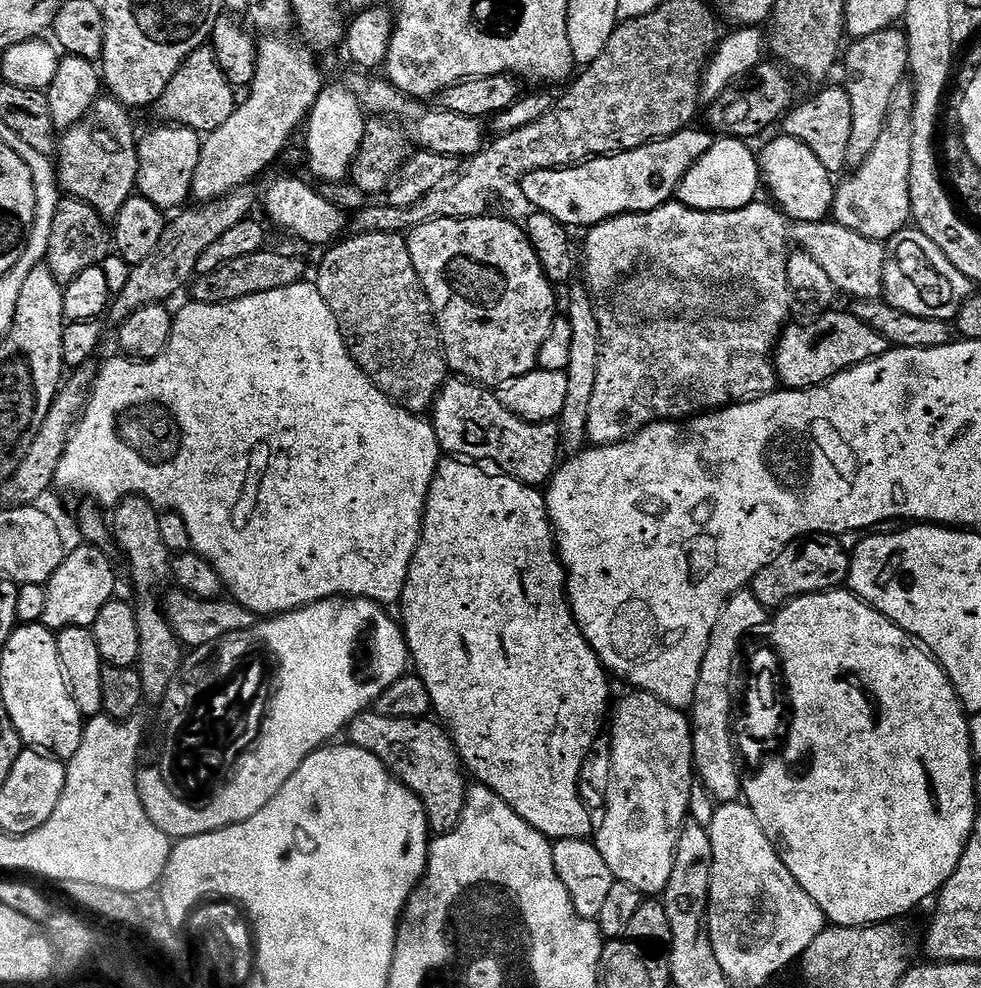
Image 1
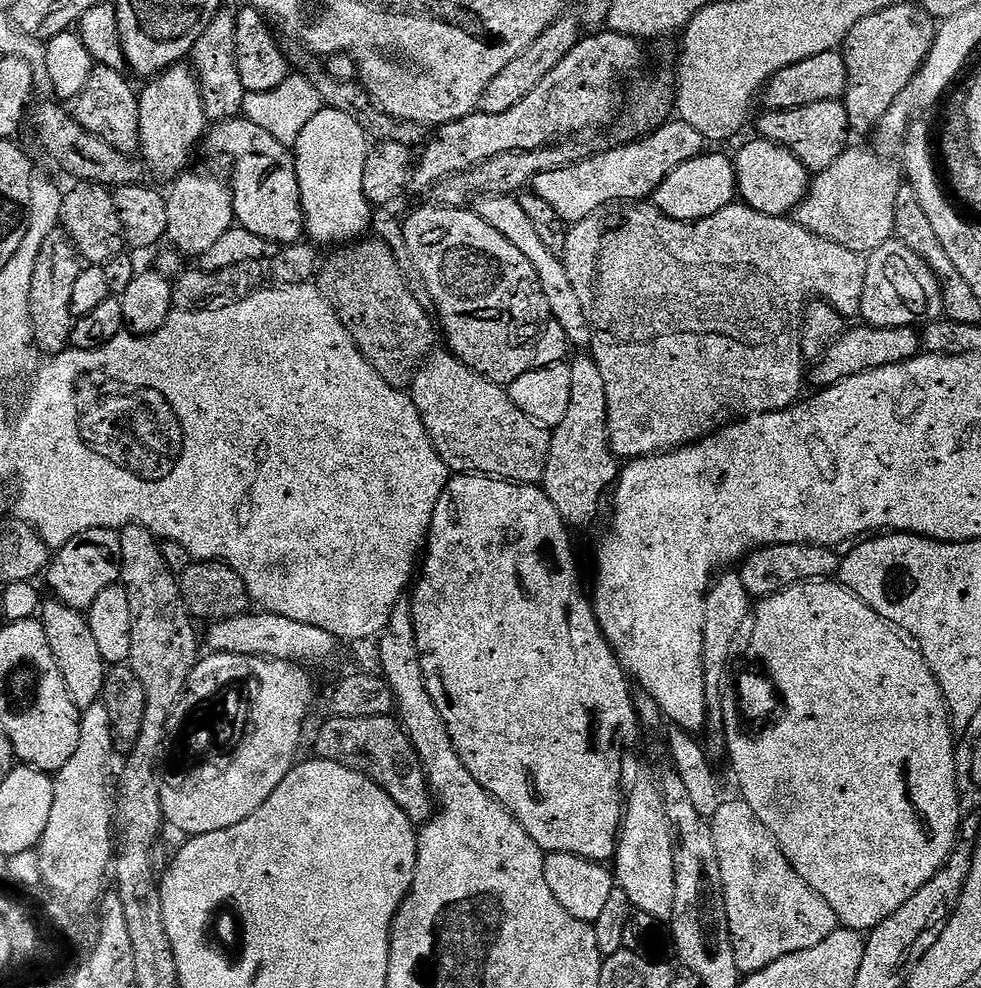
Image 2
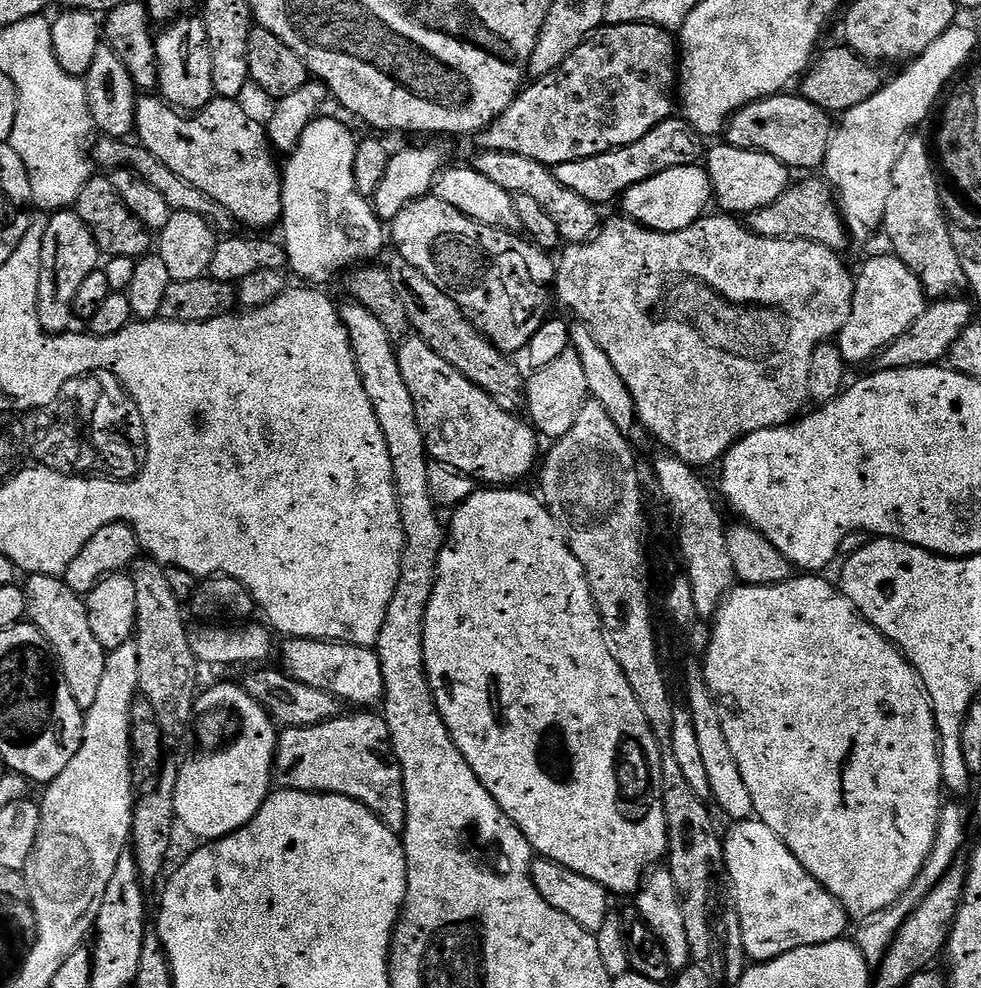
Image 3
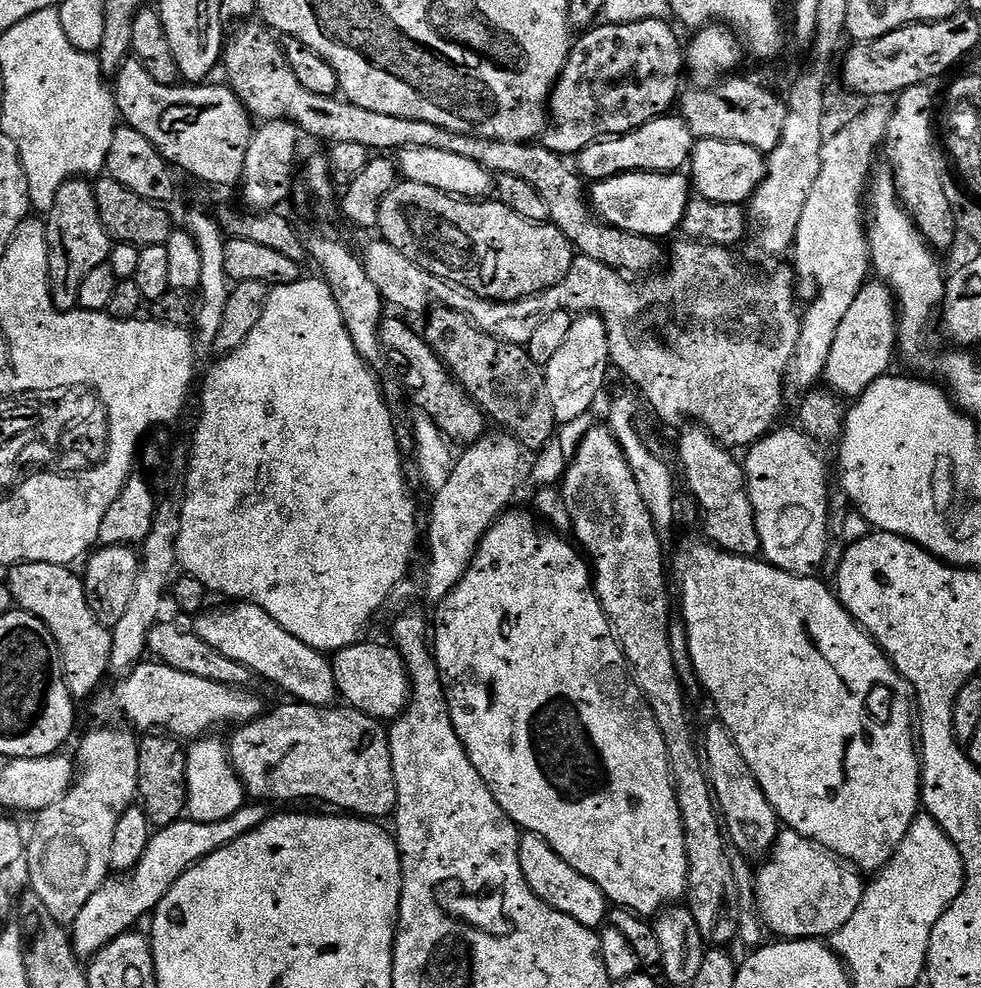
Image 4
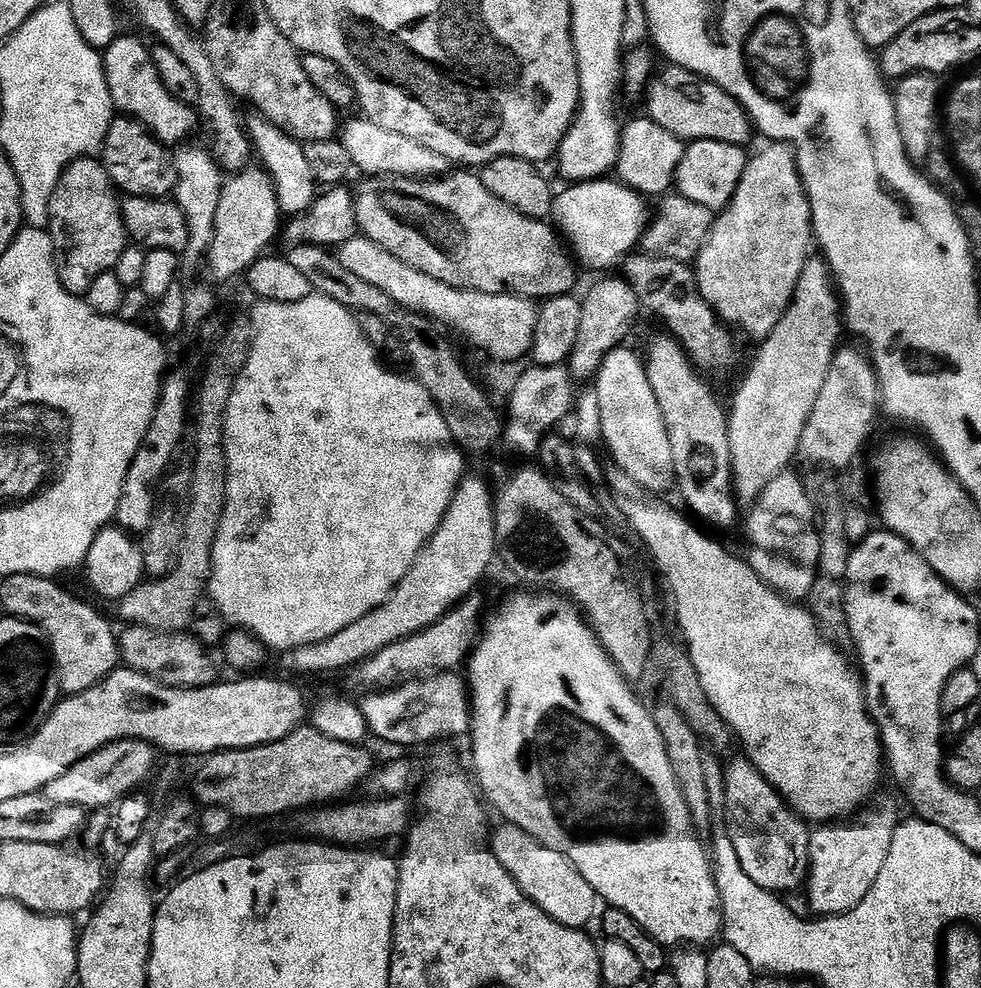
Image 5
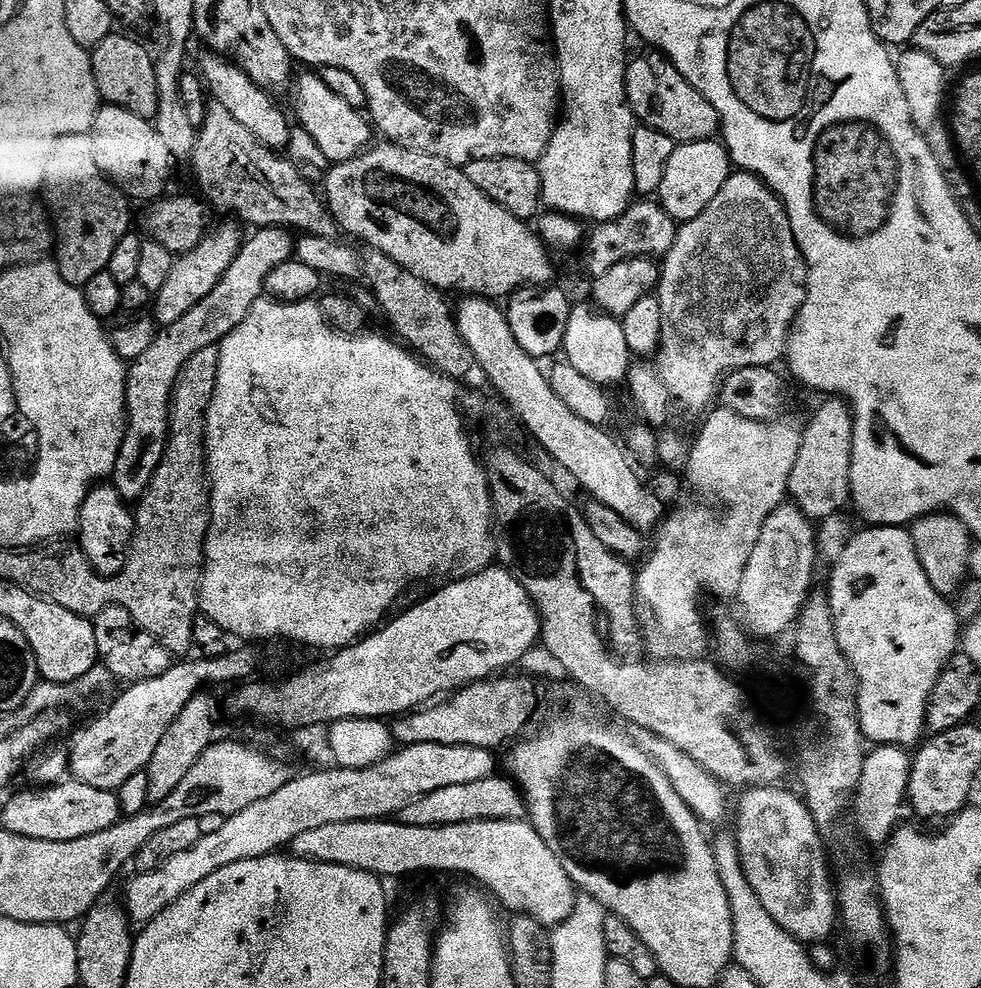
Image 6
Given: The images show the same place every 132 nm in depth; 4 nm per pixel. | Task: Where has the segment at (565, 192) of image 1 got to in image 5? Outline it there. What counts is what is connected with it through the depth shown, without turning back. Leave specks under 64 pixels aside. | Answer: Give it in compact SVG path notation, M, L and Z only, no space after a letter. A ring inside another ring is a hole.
M650 118L643 119L632 120L628 125L623 125L614 172L619 182L640 193L642 197L660 198L673 187L686 144L674 134L670 134L670 130L658 126L658 122Z

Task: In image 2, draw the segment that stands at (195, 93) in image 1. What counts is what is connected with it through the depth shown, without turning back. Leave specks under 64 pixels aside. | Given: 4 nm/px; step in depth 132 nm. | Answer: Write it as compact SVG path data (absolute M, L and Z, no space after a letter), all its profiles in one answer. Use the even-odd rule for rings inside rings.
M221 10L202 30L202 38L194 42L190 57L191 67L200 81L200 97L204 99L204 114L212 122L235 120L245 111L242 78L238 78L236 61L236 12Z

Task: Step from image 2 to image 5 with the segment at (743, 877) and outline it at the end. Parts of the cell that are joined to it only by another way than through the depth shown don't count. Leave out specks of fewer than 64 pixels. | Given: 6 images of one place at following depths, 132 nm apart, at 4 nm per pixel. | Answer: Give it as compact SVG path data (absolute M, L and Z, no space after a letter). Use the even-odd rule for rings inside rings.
M884 804L880 812L866 813L864 824L848 823L852 822L821 823L811 829L808 838L806 893L809 906L820 918L846 914L854 910L866 894L870 894L870 886L874 886L890 854L890 842L894 842L898 817L890 805Z

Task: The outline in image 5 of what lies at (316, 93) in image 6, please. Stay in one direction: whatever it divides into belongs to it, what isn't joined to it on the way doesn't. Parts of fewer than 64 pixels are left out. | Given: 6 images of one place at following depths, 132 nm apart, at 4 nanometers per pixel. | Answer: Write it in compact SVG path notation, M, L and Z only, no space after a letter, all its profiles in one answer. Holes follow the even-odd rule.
M359 118L360 120L352 120L348 125L342 128L342 143L346 154L350 154L353 169L364 171L365 177L370 176L411 176L413 178L439 178L449 171L450 162L446 158L442 158L442 154L434 154L434 150L430 150L426 146L422 146L414 139L413 136L406 134L394 134L394 130L386 130L382 126L378 126L372 120L367 118Z

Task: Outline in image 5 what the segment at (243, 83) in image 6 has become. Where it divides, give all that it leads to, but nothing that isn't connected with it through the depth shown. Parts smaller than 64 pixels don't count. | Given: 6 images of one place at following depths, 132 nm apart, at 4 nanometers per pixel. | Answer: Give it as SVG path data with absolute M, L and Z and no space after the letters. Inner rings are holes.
M252 114L249 120L247 117L246 131L258 160L260 156L259 163L263 165L272 179L273 190L276 191L281 213L291 218L311 208L318 195L318 182L314 178L314 170L310 170L310 162L306 162L304 144L259 114Z

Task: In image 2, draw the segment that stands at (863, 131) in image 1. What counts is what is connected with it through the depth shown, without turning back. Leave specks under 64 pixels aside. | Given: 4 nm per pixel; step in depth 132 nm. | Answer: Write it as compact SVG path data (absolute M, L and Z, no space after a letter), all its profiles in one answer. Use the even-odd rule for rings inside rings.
M897 2L894 6L870 14L870 18L862 18L854 30L850 30L842 45L848 75L848 85L842 99L846 106L848 131L853 137L864 136L870 131L873 133L879 127L886 110L924 65L937 27L937 21L919 3Z

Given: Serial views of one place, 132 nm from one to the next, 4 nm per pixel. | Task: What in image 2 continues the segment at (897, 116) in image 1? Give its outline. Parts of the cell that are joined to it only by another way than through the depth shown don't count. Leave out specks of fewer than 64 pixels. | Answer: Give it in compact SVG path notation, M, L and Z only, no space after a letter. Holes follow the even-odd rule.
M849 146L826 170L815 173L804 201L796 207L794 219L806 230L861 254L871 254L894 236L894 202L902 187L899 167L887 164L864 148Z

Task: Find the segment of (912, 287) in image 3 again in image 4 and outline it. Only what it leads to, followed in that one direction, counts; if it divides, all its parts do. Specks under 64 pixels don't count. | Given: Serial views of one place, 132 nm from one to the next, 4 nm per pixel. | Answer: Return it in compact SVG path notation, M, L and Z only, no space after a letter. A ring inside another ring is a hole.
M869 282L854 298L850 310L838 325L838 334L834 334L834 346L830 346L830 358L826 362L823 379L828 380L827 387L841 398L861 396L880 376L889 375L892 355L898 352L898 305L891 288L883 282Z

